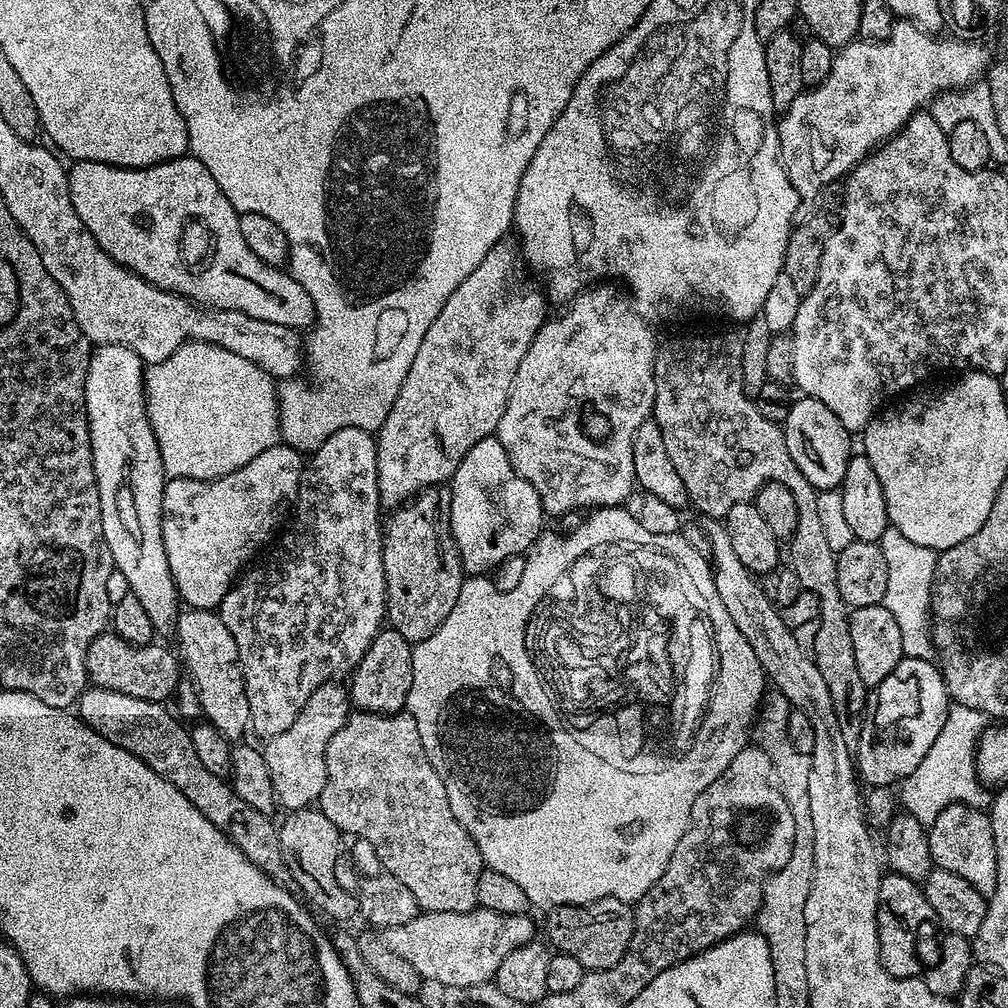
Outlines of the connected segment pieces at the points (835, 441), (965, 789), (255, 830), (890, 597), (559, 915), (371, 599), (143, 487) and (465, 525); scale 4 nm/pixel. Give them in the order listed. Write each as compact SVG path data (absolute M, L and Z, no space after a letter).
M801 395L793 399L789 406L782 427L786 438L786 450L790 450L790 458L798 465L798 470L806 474L806 482L817 490L836 490L844 481L846 466L854 455L853 437L842 426L838 414L830 410L830 406L822 406L812 396Z
M952 704L949 707L946 722L942 726L938 738L934 738L934 746L930 746L926 750L926 758L922 758L915 770L899 785L898 800L903 811L909 812L918 822L931 826L934 818L938 818L942 814L942 810L946 810L951 804L983 805L986 788L978 775L975 755L978 751L980 733L989 727L989 724L989 717L978 710L970 710L970 706Z
M89 686L79 698L78 715L95 732L102 734L106 742L134 754L134 758L146 762L154 774L166 778L170 786L178 786L178 790L190 798L199 812L206 814L212 824L218 825L226 835L232 837L269 873L281 871L284 868L284 857L280 855L280 834L273 817L254 810L254 806L246 806L246 802L238 798L225 777L210 774L210 770L202 766L198 754L194 754L191 731L187 727L183 728L164 707L163 703L155 700L130 698L130 694Z
M889 525L879 540L883 558L886 559L887 582L884 607L890 610L898 622L902 634L902 648L905 656L929 660L935 653L931 634L931 599L937 553L932 548L918 546L906 538L900 530Z
M595 900L592 904L563 904L551 909L548 916L547 943L556 952L578 958L585 970L597 972L614 966L624 957L634 934L636 914L633 905L626 900Z
M343 428L335 432L330 438L326 438L326 442L322 442L322 446L316 449L315 452L311 453L310 460L312 460L312 465L305 467L303 469L302 475L300 477L300 489L296 495L296 503L294 505L294 511L291 513L290 521L292 520L292 525L289 526L288 532L281 531L280 544L284 547L284 552L276 552L272 557L269 558L265 564L260 564L257 568L249 567L247 571L243 573L237 579L236 583L232 585L232 589L224 595L222 602L220 603L218 613L222 622L226 624L227 630L230 630L230 634L234 638L234 642L238 646L238 654L240 655L240 666L242 669L242 675L244 678L244 693L246 698L250 702L250 718L252 723L250 725L251 731L257 732L261 738L267 738L269 736L277 736L282 730L290 728L291 723L294 722L294 718L298 718L298 714L302 710L302 706L306 706L306 702L310 698L310 694L314 694L314 690L318 690L323 686L323 684L329 683L344 667L347 669L349 666L354 666L360 661L360 659L366 655L368 652L368 647L374 642L374 638L380 635L382 631L382 625L386 620L386 613L388 610L388 599L386 598L386 574L384 573L384 567L382 566L382 550L384 549L384 534L382 531L382 516L380 520L380 512L382 513L382 505L380 503L380 491L378 490L378 458L376 457L376 438L373 433L362 430L361 428Z
M102 344L93 347L88 357L88 369L84 375L84 409L86 410L86 418L88 419L88 429L90 430L92 461L94 462L94 474L98 482L98 498L100 499L100 509L102 510L102 534L106 538L106 546L110 546L110 555L112 556L114 568L122 571L123 577L127 579L131 596L138 598L138 602L142 602L142 606L146 610L147 617L150 618L153 629L160 630L160 628L171 629L175 625L177 615L182 608L182 601L179 594L176 593L176 583L170 574L170 562L166 562L166 546L162 542L162 494L164 493L166 477L164 474L162 454L158 450L156 435L150 426L148 411L144 405L145 371L146 365L144 361L138 358L138 354L134 354L134 350L130 350L130 346Z
M495 435L470 446L452 476L450 487L450 526L465 573L491 573L503 560L527 553L541 539L546 513L538 492L516 473Z

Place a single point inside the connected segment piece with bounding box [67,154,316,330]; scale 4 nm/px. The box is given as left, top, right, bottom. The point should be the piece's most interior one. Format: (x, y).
(170, 223)

